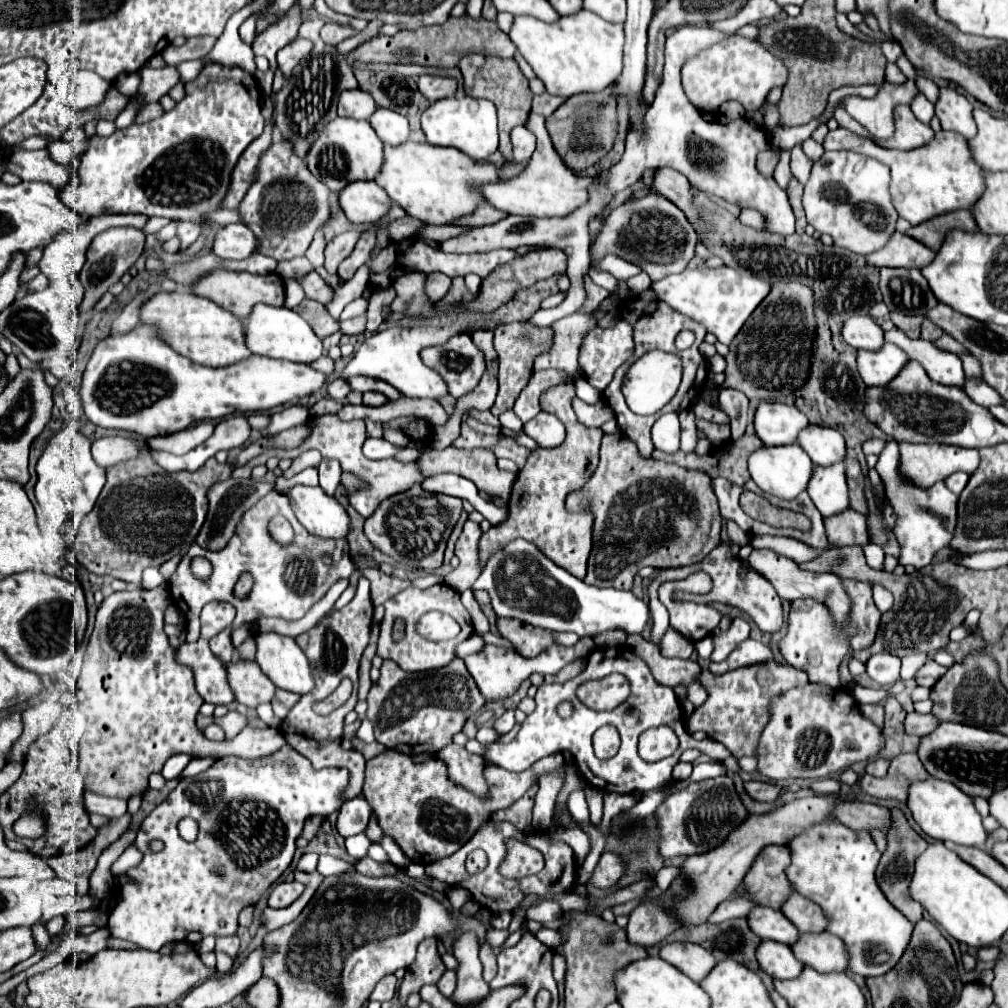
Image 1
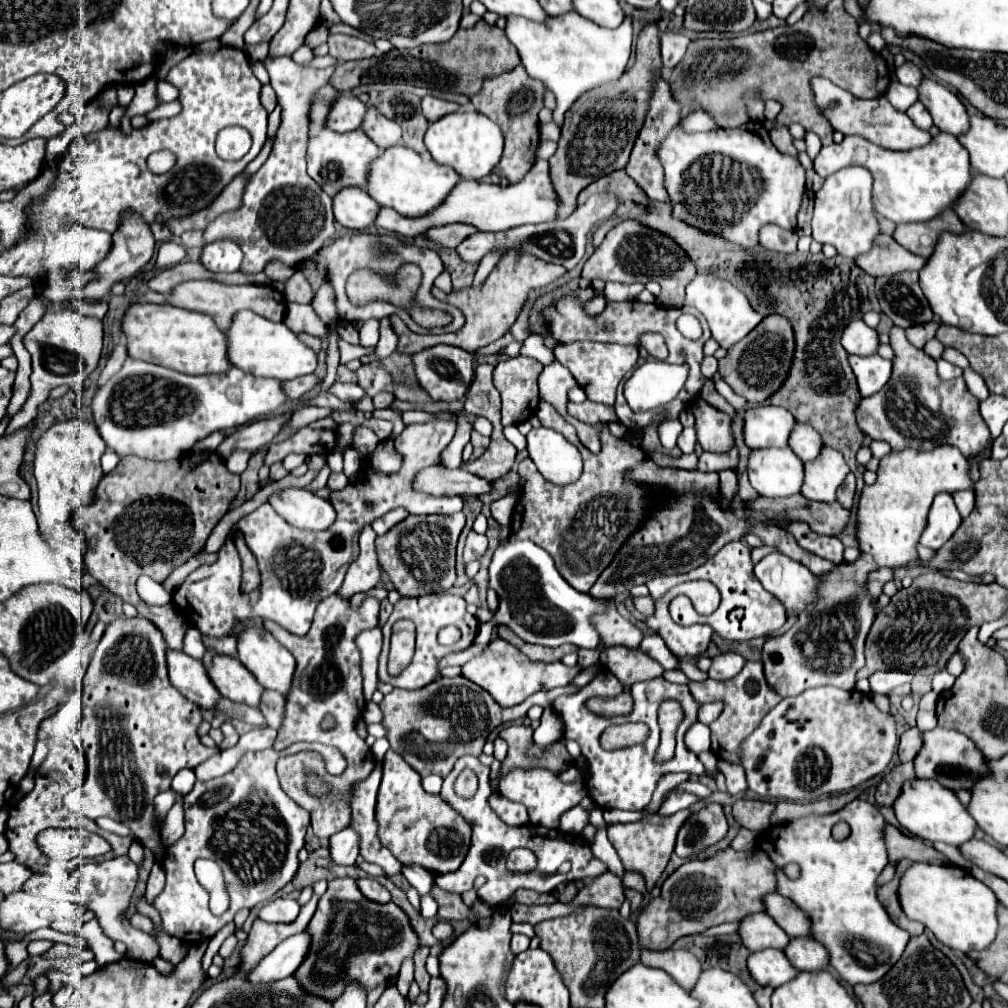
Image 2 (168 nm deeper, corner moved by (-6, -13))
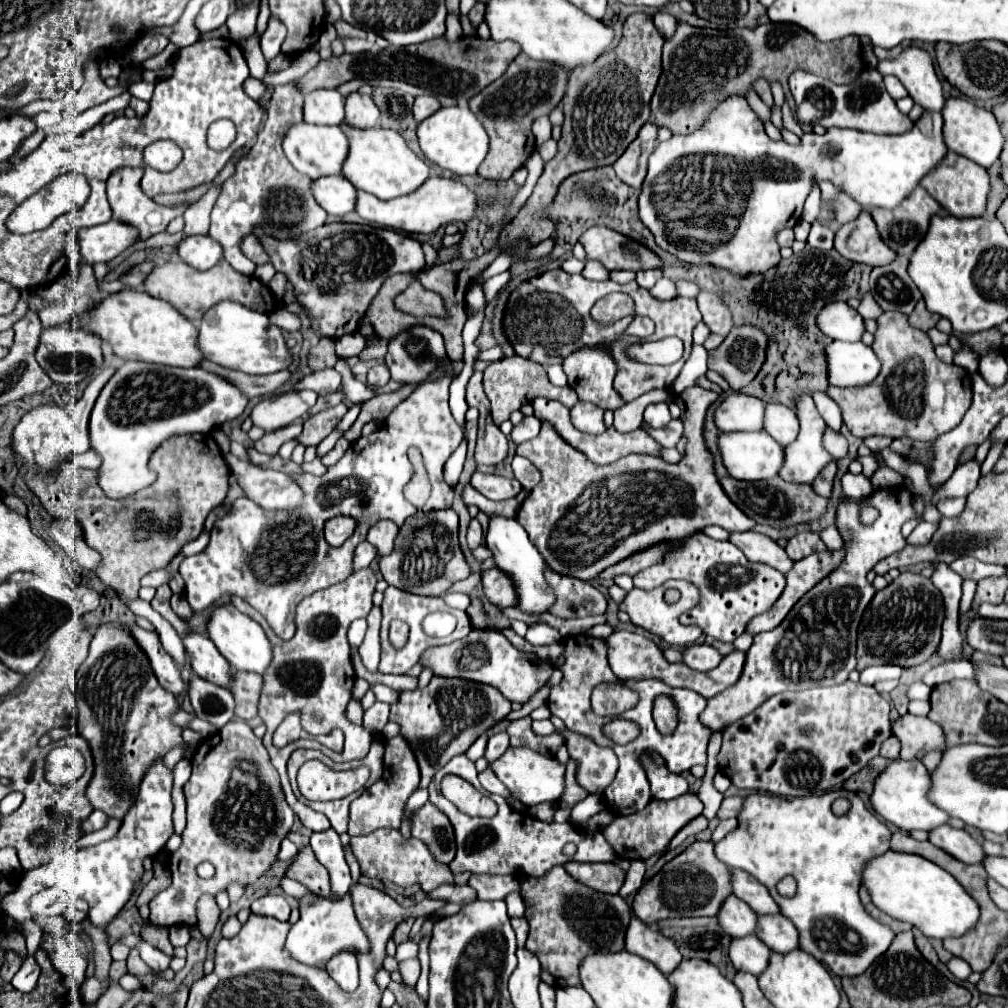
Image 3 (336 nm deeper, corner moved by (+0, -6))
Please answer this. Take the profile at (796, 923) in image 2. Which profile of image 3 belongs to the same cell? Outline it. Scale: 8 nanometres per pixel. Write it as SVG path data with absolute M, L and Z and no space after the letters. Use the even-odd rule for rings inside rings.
M731 868L731 870L733 870L733 894L737 898L747 902L759 916L781 914L777 902L773 900L773 896L769 896L769 890L761 882L757 882L753 876L749 876L739 868Z

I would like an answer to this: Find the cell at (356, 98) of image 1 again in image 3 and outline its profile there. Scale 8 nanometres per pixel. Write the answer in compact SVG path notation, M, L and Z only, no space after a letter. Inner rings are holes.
M313 90L305 96L305 122L309 124L341 124L345 120L345 96L337 90Z

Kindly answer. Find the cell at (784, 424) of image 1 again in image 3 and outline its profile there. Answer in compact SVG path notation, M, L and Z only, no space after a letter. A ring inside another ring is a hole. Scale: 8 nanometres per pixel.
M731 394L715 410L715 424L721 432L761 432L765 402L747 394Z

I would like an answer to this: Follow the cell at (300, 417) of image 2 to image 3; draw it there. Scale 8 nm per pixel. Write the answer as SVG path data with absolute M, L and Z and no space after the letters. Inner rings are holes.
M351 370L343 372L343 384L341 384L341 394L343 394L343 400L347 402L353 402L353 404L361 404L369 398L373 398L373 390L367 386L367 384L361 384L353 378Z

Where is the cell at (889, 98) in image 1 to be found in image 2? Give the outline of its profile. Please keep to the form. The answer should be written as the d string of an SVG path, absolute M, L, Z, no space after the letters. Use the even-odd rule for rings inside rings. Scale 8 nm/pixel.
M893 81L893 83L887 87L885 97L891 101L891 105L893 105L897 111L907 111L907 109L917 101L917 89L915 89L915 87L901 85L899 81Z

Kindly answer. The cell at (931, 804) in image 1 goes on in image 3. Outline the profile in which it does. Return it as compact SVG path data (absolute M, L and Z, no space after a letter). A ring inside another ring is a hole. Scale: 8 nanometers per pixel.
M893 760L893 764L889 764L877 778L875 790L871 794L871 804L877 814L881 814L887 822L895 824L901 830L907 830L907 832L933 830L933 828L939 828L941 824L947 824L949 814L929 802L929 796L927 796L929 788L931 788L931 778L929 778L929 772L923 766L923 762Z

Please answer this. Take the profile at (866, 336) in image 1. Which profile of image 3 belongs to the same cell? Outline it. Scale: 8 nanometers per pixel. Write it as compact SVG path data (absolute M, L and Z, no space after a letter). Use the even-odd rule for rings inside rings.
M845 302L827 304L817 316L817 326L825 336L845 342L859 342L865 332L863 318Z

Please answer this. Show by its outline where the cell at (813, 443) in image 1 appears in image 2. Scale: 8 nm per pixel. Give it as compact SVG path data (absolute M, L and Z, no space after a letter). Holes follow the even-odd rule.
M795 423L789 435L789 447L801 461L811 461L819 455L819 447L823 447L823 439L819 433L807 423Z

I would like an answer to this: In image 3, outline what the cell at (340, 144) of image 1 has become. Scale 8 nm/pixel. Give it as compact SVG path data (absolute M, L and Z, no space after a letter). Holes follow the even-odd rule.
M295 124L285 140L283 140L283 150L289 162L301 172L307 174L311 180L317 180L321 176L329 174L341 174L345 156L349 154L349 138L341 130L341 126L315 126L315 124Z

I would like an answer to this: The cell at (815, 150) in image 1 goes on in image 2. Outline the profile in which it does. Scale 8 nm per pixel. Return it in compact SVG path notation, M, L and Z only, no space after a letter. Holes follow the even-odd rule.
M805 131L805 145L807 145L807 155L809 155L811 159L815 159L815 155L817 155L819 149L821 149L821 141L819 141L819 137L817 137L815 133Z

